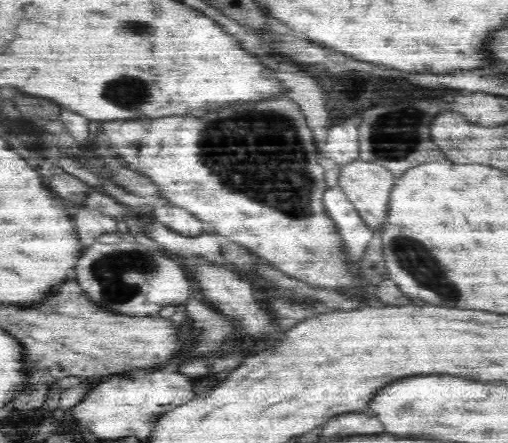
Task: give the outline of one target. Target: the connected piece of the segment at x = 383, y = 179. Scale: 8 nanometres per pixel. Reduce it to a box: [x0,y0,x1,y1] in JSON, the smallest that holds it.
[337,157,395,233]

